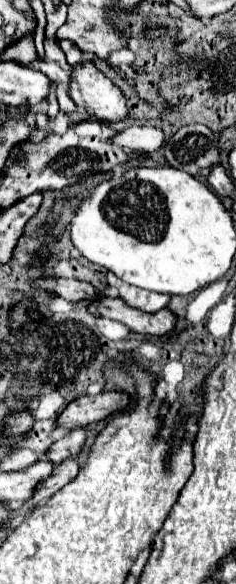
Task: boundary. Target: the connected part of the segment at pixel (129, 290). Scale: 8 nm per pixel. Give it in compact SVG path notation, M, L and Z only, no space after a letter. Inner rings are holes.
M107 273L107 283L109 283L109 289L113 291L113 295L121 297L125 303L129 303L141 311L155 313L171 301L171 295L153 293L153 291L145 291L141 287L137 289L133 285L125 285L125 281L121 281L115 273Z

